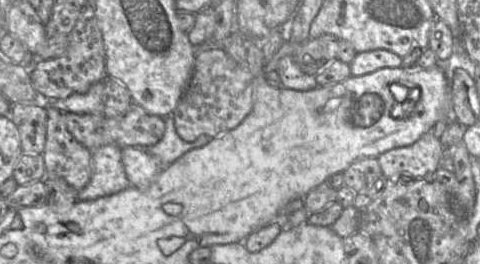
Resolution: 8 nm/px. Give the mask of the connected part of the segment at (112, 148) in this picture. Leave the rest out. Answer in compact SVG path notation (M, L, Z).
M105 145L92 153L92 175L88 184L77 192L81 201L95 200L120 192L129 186L117 145Z

